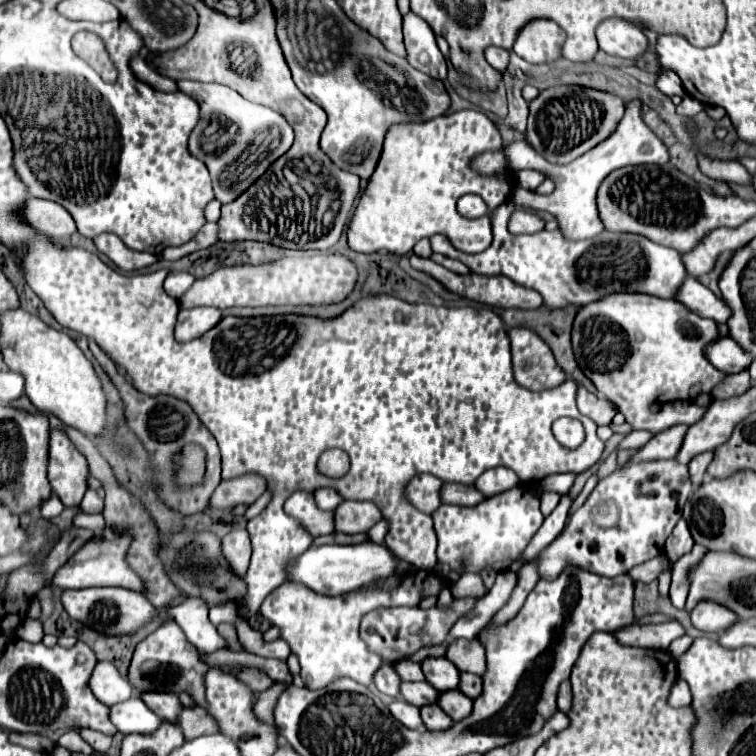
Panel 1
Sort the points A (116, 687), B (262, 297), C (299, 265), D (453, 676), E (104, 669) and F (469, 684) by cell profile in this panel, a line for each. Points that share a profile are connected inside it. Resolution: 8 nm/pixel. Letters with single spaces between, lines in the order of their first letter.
A E
B C
D
F

